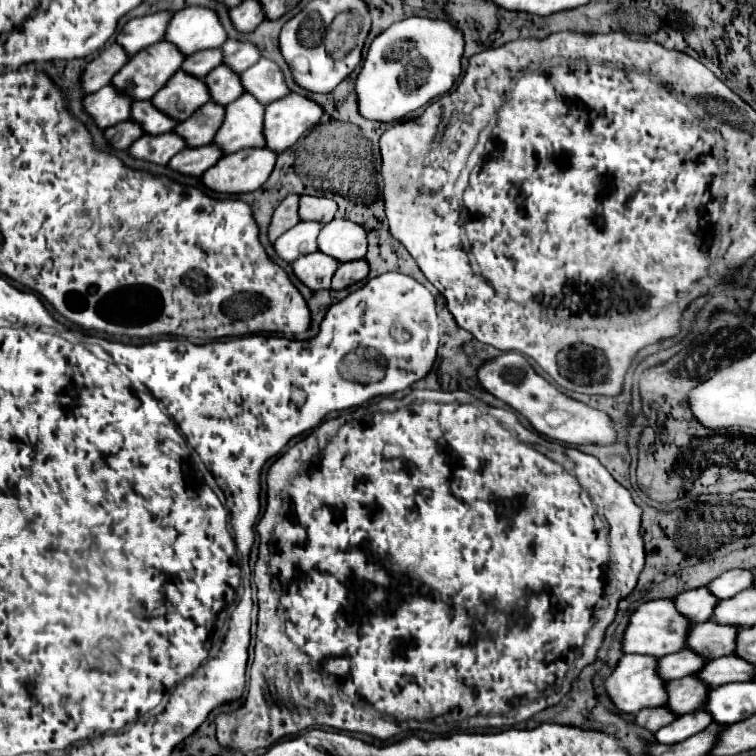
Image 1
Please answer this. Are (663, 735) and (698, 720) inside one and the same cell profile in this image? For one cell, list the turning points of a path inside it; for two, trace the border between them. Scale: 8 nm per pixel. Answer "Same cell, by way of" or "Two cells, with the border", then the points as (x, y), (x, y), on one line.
Same cell, by way of (684, 732)

